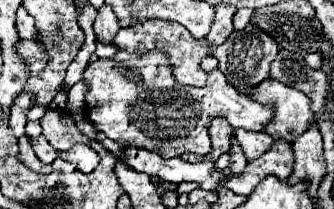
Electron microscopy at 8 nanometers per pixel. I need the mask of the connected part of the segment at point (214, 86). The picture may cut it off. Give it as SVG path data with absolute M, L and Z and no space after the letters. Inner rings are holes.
M118 51L112 59L98 59L98 61L90 63L90 65L86 67L86 71L84 71L84 79L86 79L86 83L90 85L90 91L86 93L86 113L88 113L90 121L92 121L94 125L98 125L98 129L100 129L106 137L110 137L112 141L116 141L120 147L142 147L142 149L156 151L156 153L160 153L162 157L180 157L180 155L184 155L184 153L188 153L188 151L190 151L190 153L198 153L198 155L208 155L208 153L210 153L208 125L210 125L210 121L212 121L214 117L226 117L226 119L228 119L228 123L230 123L234 129L242 127L242 129L246 129L246 131L264 131L264 125L270 121L270 115L272 115L270 107L262 107L262 105L258 105L258 103L254 103L254 101L246 99L244 95L238 95L238 91L236 91L232 85L228 85L226 77L222 75L222 71L220 71L220 69L214 69L214 71L210 71L210 73L208 73L208 83L206 83L204 87L178 85L178 81L174 79L174 73L172 73L172 65L168 63L166 53L162 53L162 51L148 51L146 55L136 55L136 53L128 53L128 51ZM116 63L124 63L124 65L132 67L134 71L138 71L138 73L142 75L142 81L144 81L144 83L142 83L142 85L136 85L130 77L124 77L124 75L120 75L118 71L114 71L114 65L116 65Z

